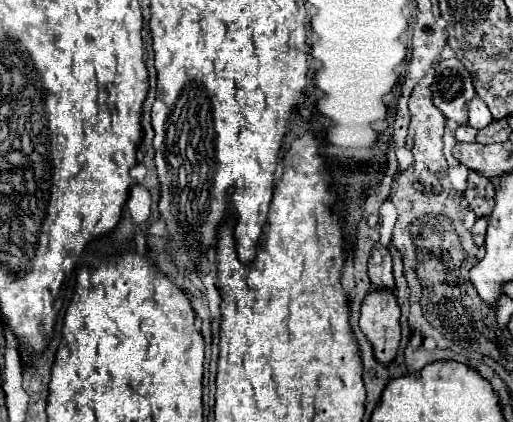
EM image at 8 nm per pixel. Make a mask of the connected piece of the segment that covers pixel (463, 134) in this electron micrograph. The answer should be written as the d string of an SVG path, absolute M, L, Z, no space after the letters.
M462 124L462 126L456 128L456 140L458 140L458 142L474 142L476 132L478 132L476 128L472 128L472 126L468 126L468 124Z

